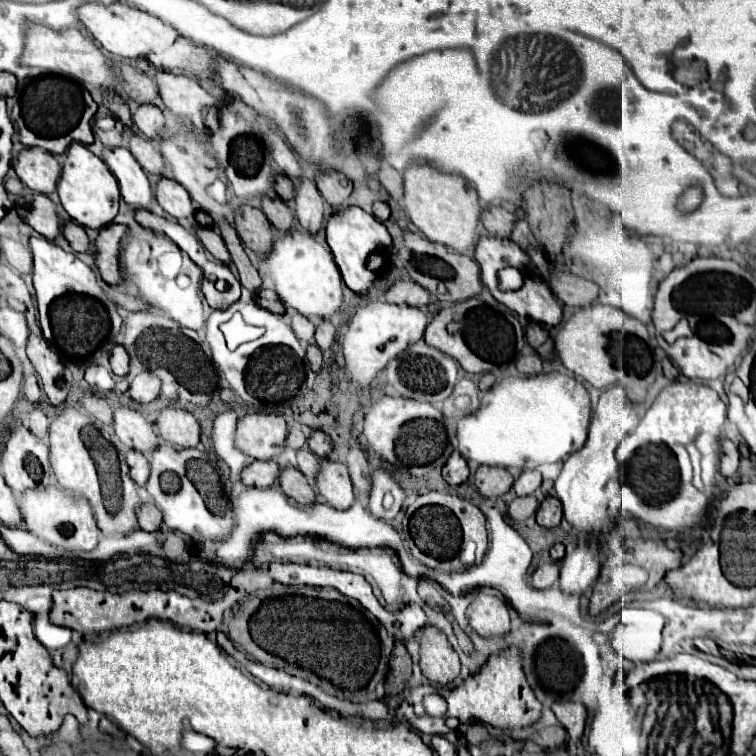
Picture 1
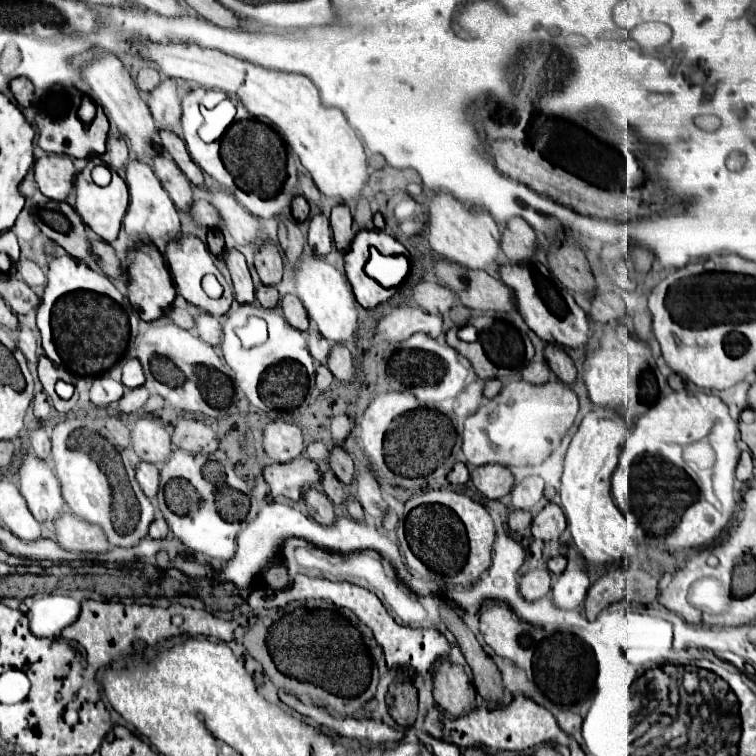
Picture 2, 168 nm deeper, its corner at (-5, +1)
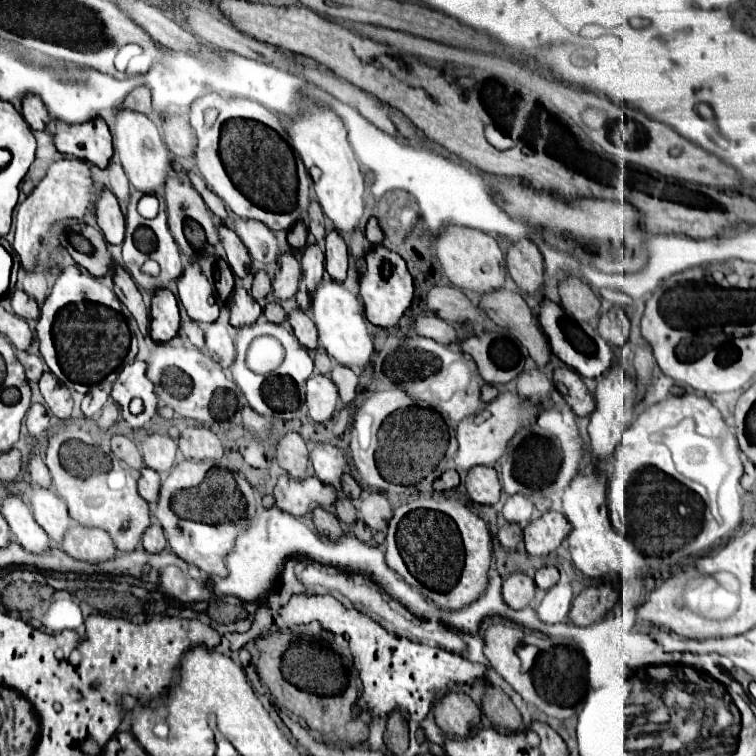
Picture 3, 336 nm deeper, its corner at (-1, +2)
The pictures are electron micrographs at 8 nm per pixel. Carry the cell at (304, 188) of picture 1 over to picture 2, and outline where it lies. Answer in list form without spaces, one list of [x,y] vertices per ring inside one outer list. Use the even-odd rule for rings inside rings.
[[[317,212],[311,220],[309,220],[309,246],[313,248],[315,254],[325,256],[331,252],[331,228],[329,228],[329,220],[325,214]]]

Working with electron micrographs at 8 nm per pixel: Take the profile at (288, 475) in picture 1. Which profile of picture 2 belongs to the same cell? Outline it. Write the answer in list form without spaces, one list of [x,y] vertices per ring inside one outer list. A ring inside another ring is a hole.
[[[313,488],[313,490],[307,490],[307,492],[305,492],[305,504],[307,504],[307,508],[309,508],[309,516],[311,516],[313,520],[317,520],[319,524],[331,526],[331,522],[335,522],[333,502],[331,502],[325,494],[317,492],[315,488]]]

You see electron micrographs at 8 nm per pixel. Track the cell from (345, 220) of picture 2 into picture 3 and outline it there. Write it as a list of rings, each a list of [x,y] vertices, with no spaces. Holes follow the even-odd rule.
[[[331,229],[325,239],[325,269],[335,281],[343,281],[349,267],[349,249],[345,237],[337,229]]]

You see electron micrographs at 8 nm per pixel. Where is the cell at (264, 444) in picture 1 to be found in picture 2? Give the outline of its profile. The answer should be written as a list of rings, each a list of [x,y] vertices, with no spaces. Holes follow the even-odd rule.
[[[271,422],[263,430],[263,450],[275,462],[289,462],[305,452],[301,428],[287,422]]]

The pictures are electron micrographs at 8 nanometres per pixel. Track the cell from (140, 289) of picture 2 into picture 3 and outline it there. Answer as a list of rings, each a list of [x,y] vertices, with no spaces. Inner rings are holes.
[[[157,289],[151,295],[149,317],[149,335],[155,341],[169,341],[171,337],[175,337],[179,329],[179,307],[175,295],[169,289]]]

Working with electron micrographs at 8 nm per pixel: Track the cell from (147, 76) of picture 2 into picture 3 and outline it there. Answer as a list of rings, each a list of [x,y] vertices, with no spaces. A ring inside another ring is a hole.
[[[135,87],[127,99],[121,103],[125,109],[133,109],[133,111],[141,111],[145,115],[151,115],[151,91],[147,87]]]

